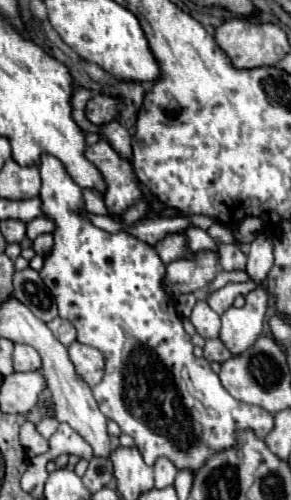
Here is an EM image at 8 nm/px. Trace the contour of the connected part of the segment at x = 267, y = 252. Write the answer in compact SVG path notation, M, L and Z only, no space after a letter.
M259 234L251 246L249 246L249 254L247 254L247 274L251 276L253 282L261 284L267 276L267 272L273 266L273 242Z

